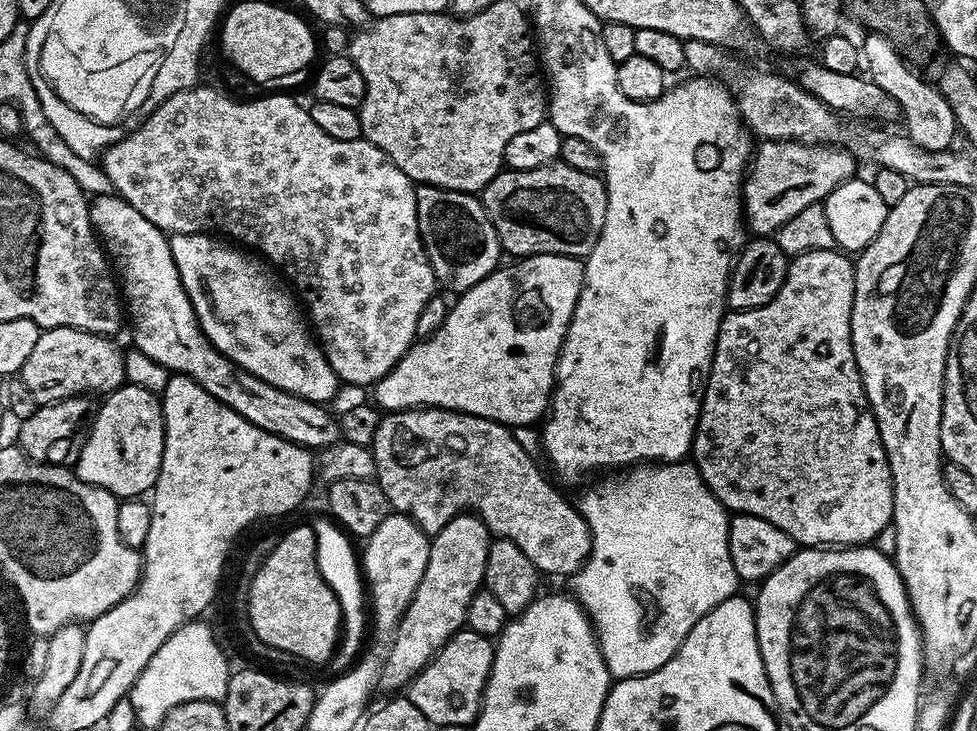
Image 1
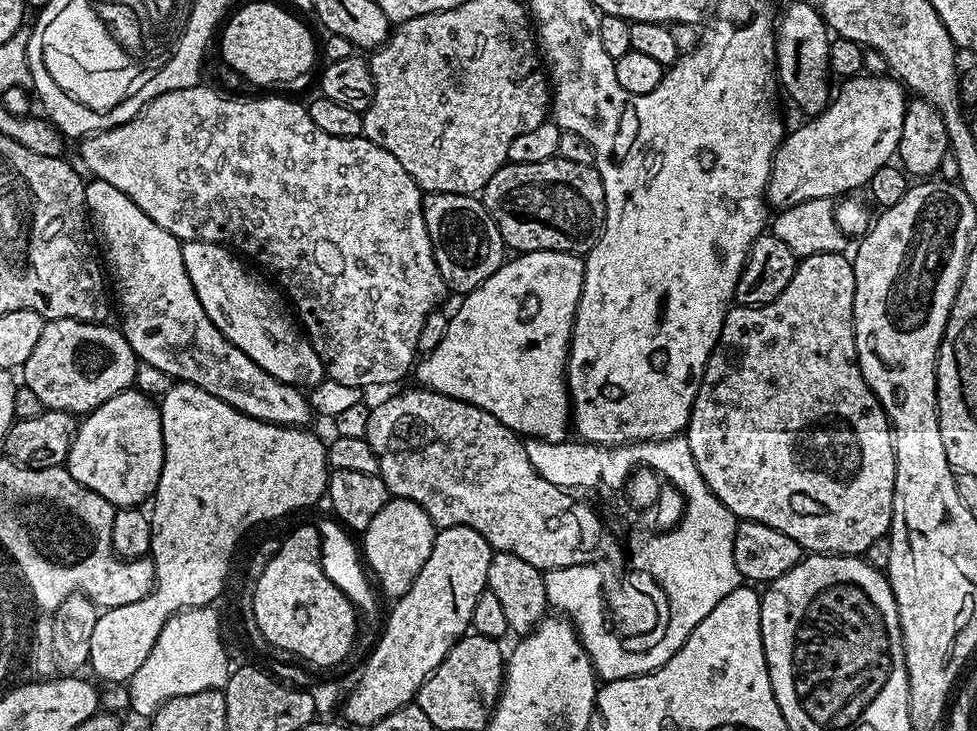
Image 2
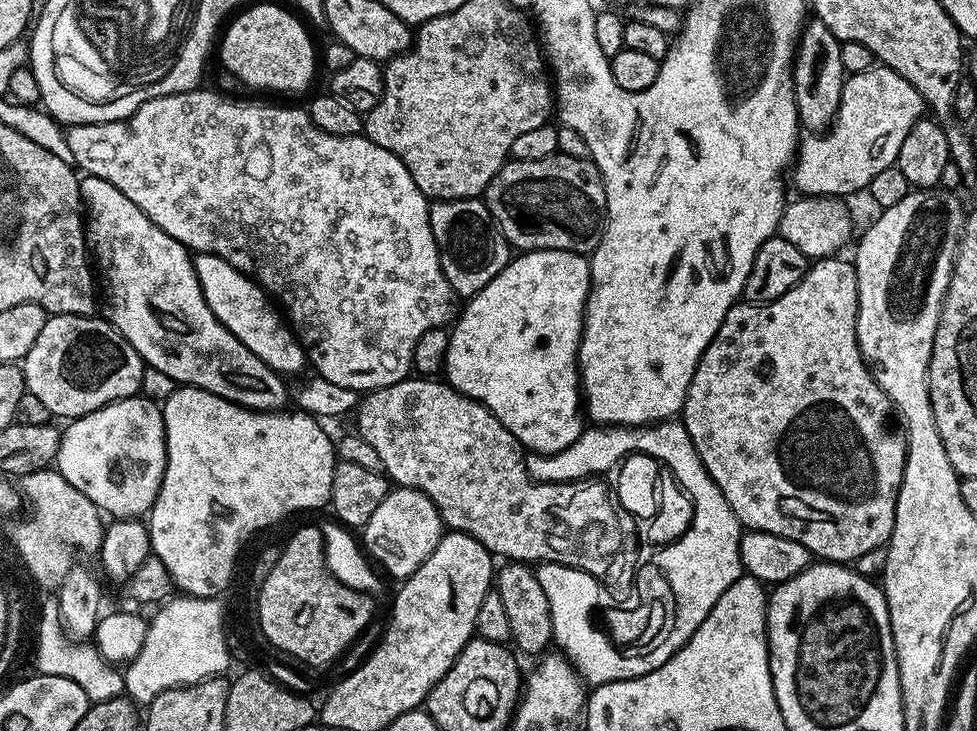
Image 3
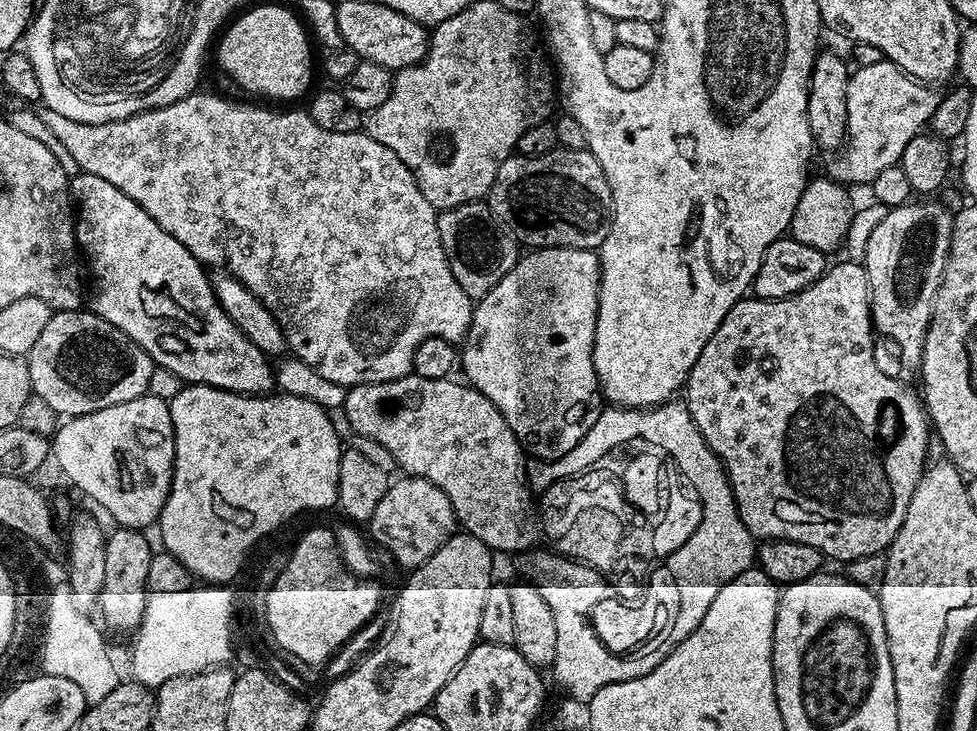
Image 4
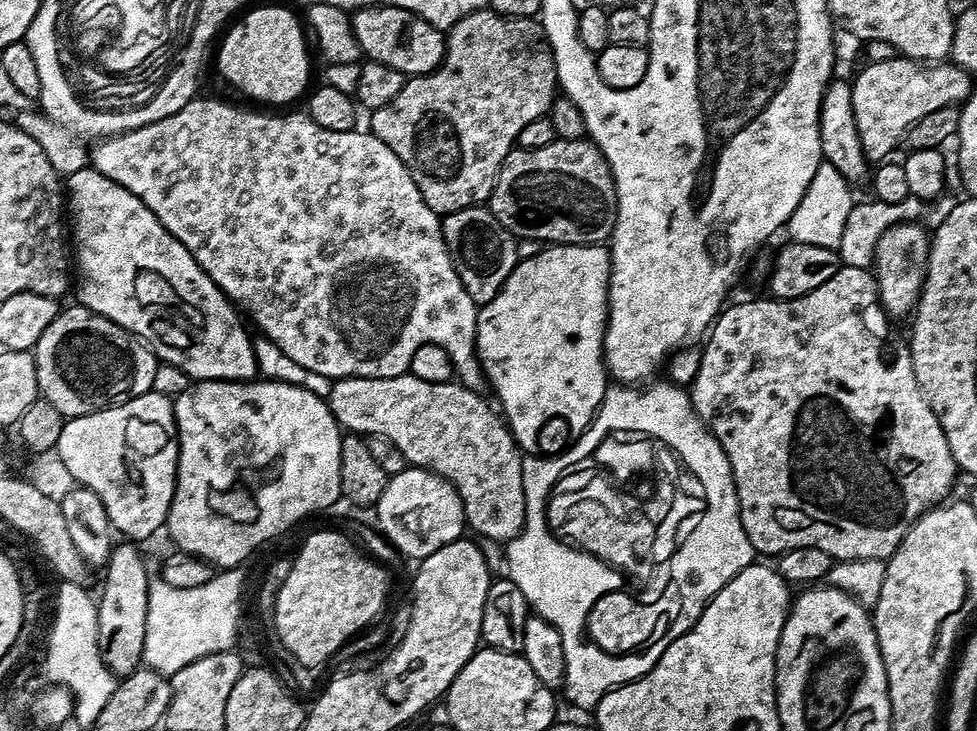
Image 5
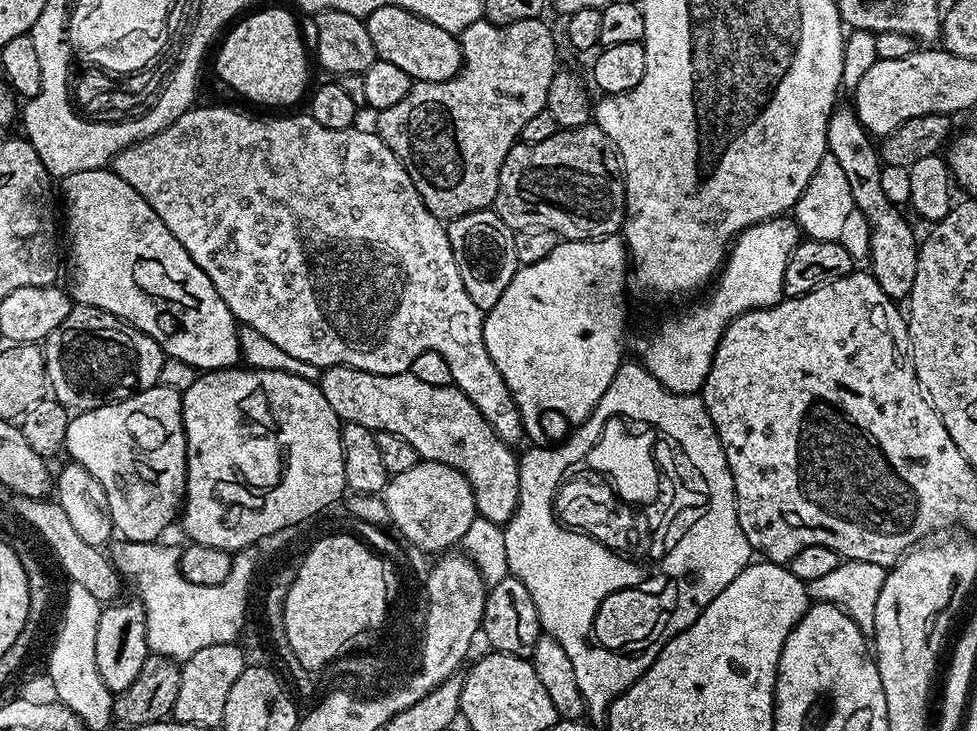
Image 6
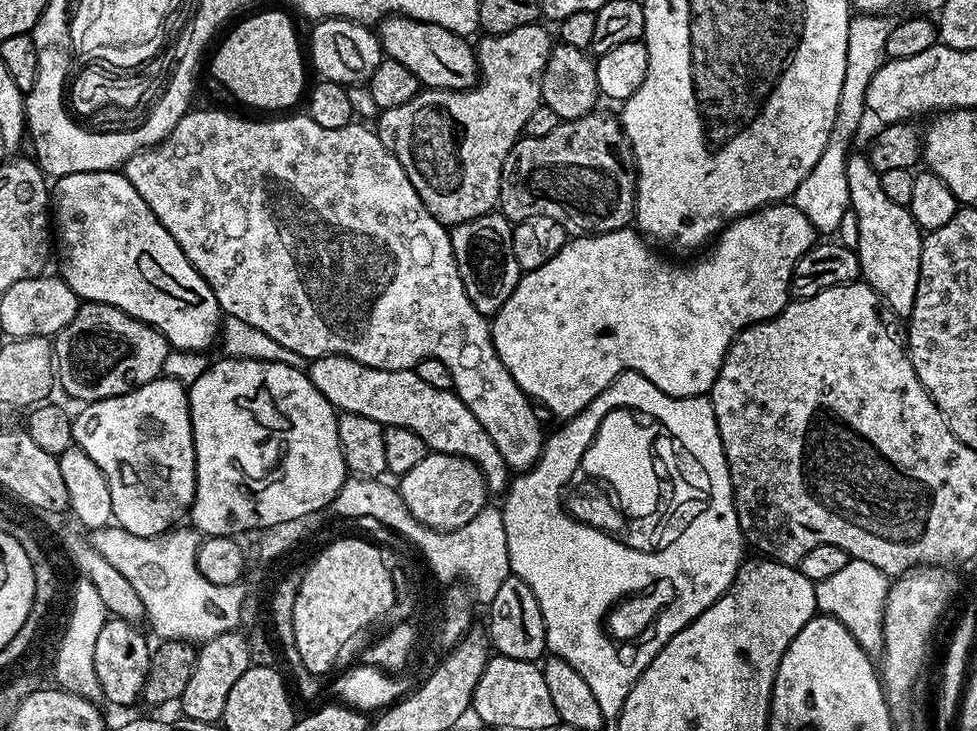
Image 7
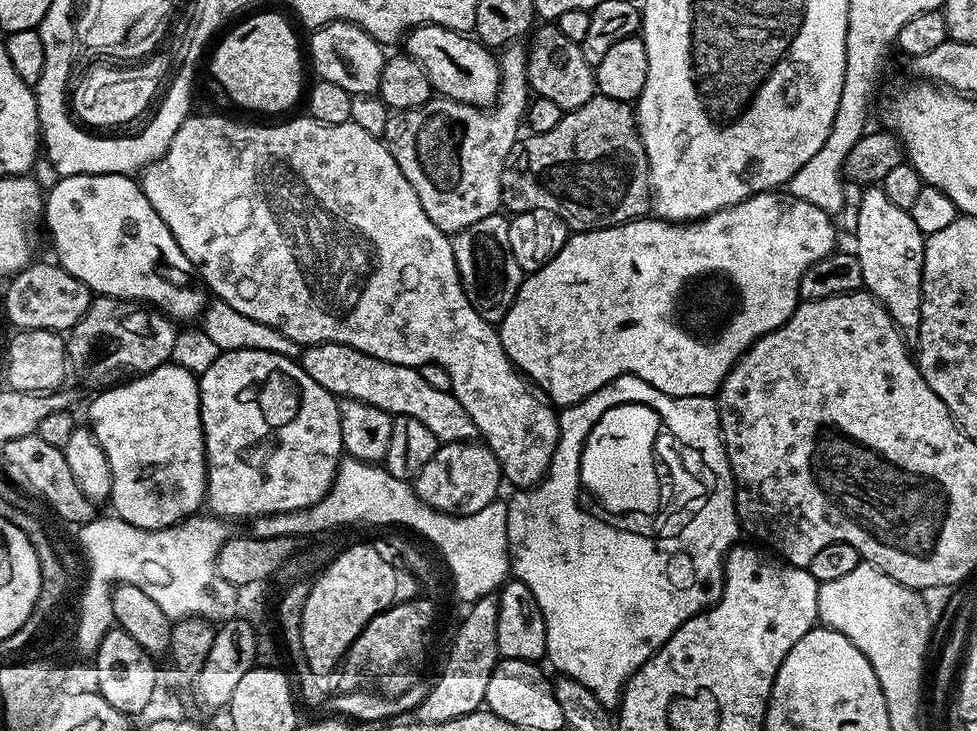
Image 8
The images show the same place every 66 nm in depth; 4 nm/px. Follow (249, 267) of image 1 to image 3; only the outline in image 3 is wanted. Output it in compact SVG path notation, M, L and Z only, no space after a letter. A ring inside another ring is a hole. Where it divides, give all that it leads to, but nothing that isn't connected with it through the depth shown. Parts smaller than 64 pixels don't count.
M197 255L194 267L206 306L210 306L214 318L218 318L222 326L226 326L230 334L246 346L246 350L268 361L268 365L281 374L296 372L300 367L305 367L306 356L302 351L301 341L294 335L291 327L286 326L283 319L276 320L277 309L272 309L268 305L269 297L262 294L261 289L254 286L253 281L217 256Z

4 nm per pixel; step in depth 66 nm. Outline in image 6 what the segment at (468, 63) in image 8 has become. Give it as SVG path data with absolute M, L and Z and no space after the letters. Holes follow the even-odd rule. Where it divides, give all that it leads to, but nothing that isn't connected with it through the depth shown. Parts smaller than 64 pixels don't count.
M390 2L368 13L366 25L377 57L394 62L394 66L406 70L413 81L442 82L454 78L460 72L459 39L453 33L442 30L442 26L434 26L434 22Z

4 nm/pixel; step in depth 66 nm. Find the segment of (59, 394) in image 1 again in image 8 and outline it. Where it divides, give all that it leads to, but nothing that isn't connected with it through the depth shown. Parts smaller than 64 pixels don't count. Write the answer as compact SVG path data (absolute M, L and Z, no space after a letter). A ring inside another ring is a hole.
M93 295L86 314L66 333L71 371L91 390L103 390L171 361L178 328L169 317L134 300Z

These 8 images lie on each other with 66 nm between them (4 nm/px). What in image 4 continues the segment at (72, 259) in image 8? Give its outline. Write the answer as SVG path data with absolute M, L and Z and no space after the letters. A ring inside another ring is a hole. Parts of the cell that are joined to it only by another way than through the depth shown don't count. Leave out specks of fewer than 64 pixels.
M80 172L73 175L70 192L78 205L78 215L74 220L76 243L82 249L83 259L84 256L88 259L92 276L96 279L91 311L118 326L118 330L122 330L152 359L153 365L165 368L188 384L209 384L243 396L262 396L273 391L274 368L272 364L268 365L269 357L258 344L250 342L236 321L222 310L212 290L212 280L204 277L205 269L200 261L192 257L182 242L162 230L162 226L158 226L158 222L154 222L154 218L150 218L134 198L122 194L118 186L110 186L110 182L98 178L98 174Z

